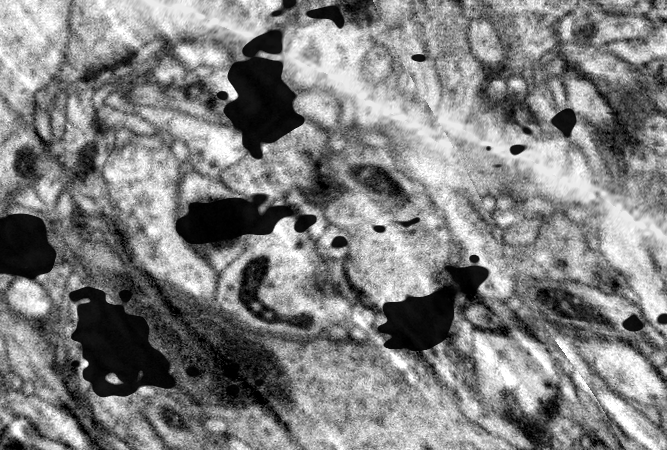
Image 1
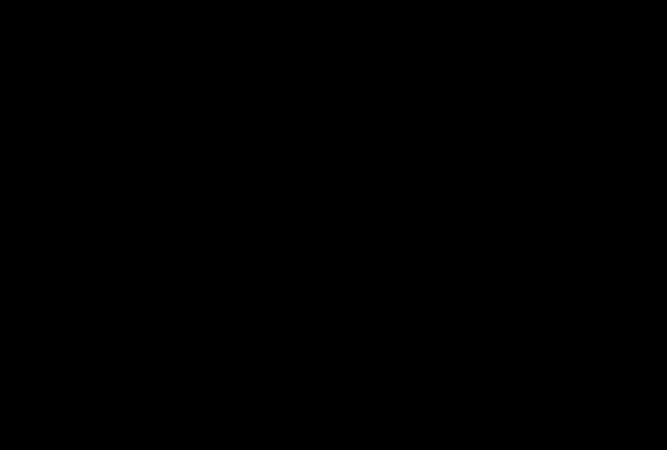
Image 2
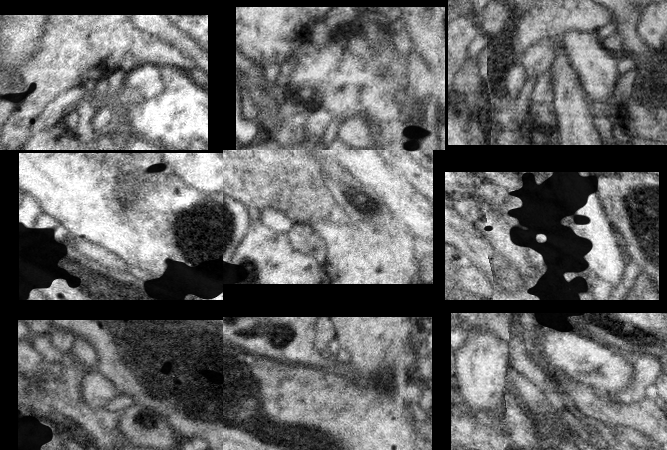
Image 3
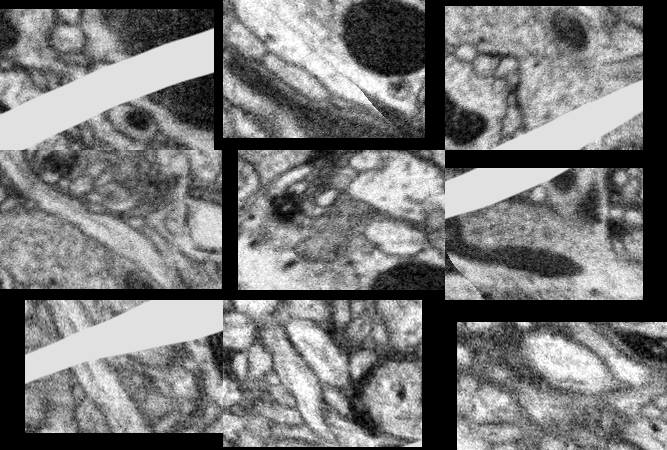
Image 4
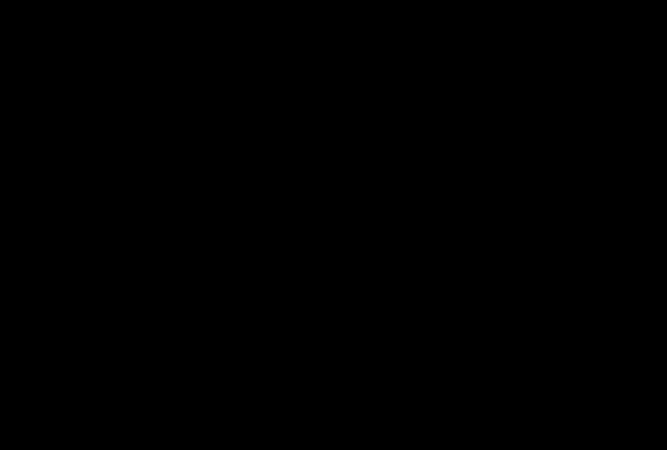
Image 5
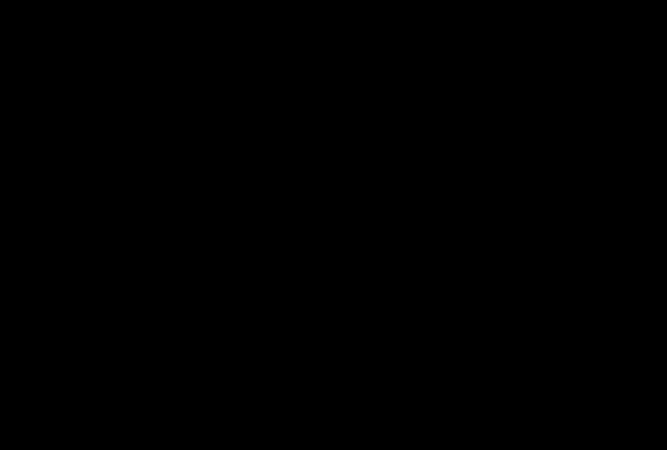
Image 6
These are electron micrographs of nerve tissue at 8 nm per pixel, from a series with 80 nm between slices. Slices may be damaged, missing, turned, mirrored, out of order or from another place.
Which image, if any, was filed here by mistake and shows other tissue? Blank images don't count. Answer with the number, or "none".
none

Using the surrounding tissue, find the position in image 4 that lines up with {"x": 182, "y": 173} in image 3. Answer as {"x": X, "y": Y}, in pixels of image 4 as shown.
{"x": 382, "y": 244}

